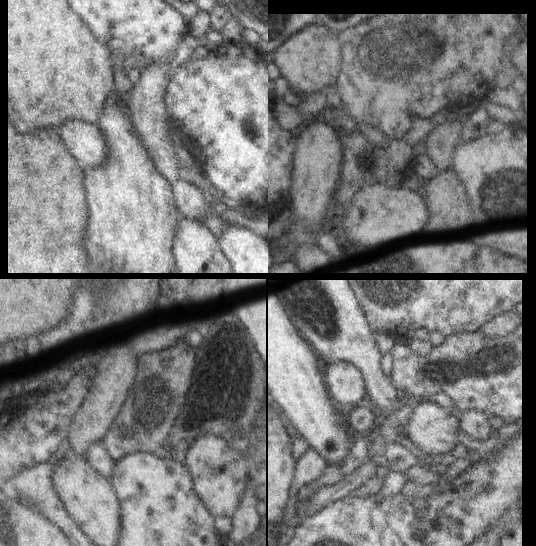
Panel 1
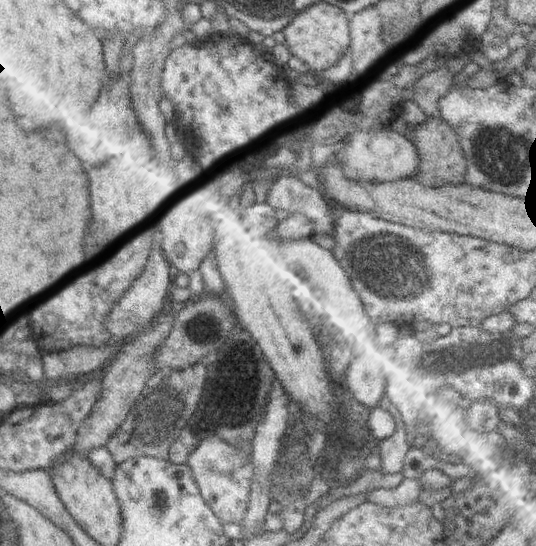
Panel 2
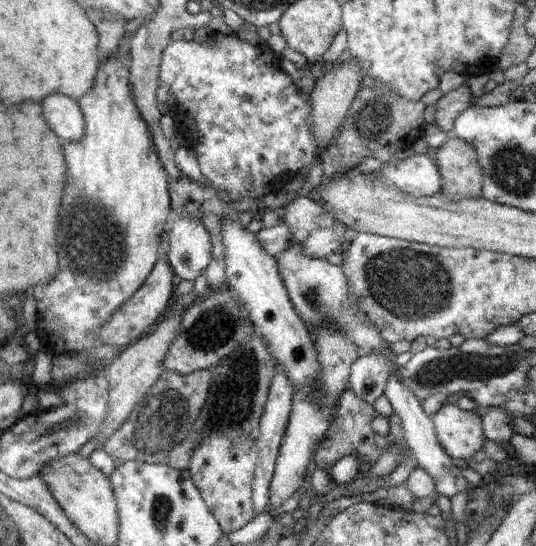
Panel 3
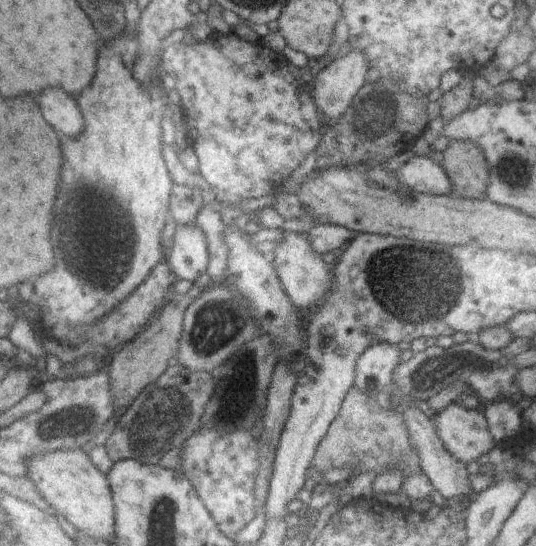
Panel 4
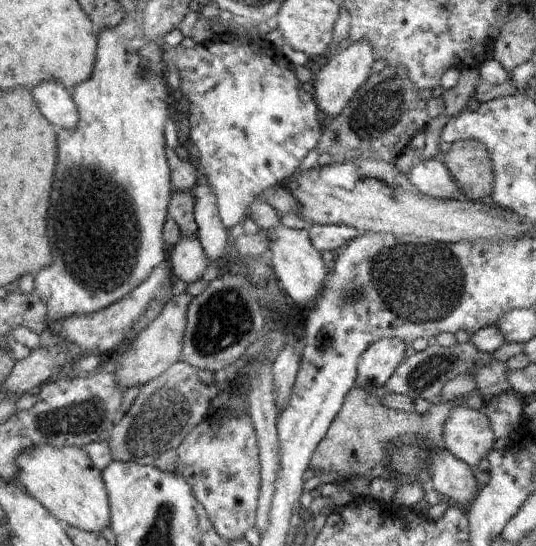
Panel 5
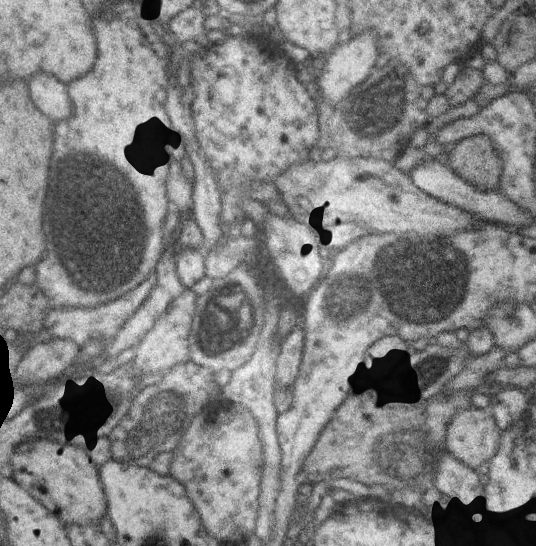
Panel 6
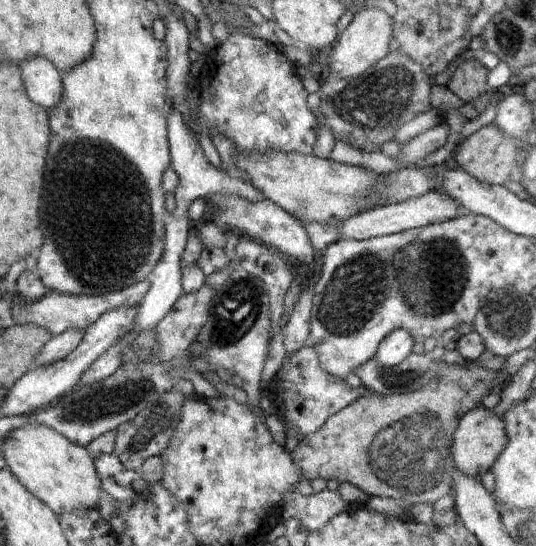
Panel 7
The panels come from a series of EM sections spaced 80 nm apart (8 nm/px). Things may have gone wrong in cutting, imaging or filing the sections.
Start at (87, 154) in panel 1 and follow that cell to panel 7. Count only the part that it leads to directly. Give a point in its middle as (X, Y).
(45, 82)

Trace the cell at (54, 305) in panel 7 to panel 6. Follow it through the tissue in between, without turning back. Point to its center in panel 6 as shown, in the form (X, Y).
(83, 325)

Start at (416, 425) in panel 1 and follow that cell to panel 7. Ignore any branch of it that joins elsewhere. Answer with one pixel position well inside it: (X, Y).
(482, 437)

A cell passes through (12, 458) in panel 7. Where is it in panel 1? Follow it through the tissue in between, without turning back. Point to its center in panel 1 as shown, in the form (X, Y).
(89, 499)

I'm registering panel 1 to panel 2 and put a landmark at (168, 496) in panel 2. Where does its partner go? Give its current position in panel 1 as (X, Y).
(164, 493)

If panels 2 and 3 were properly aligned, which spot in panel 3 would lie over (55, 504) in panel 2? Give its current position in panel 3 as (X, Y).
(58, 511)

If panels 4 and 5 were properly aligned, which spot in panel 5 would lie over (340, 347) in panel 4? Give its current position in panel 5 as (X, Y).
(340, 347)

